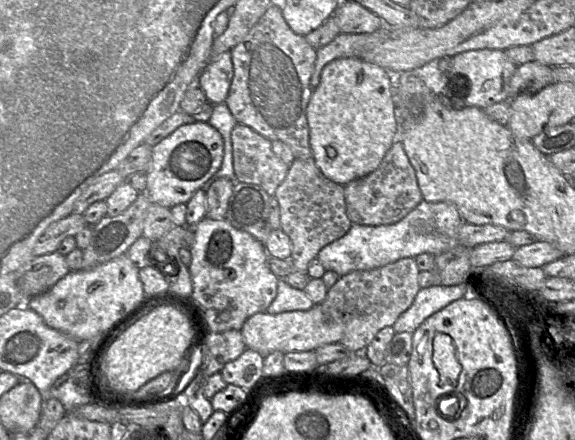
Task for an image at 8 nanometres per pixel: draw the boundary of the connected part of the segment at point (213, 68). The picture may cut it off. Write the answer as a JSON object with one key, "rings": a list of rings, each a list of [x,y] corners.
{"rings":[[[231,51],[211,58],[200,73],[196,84],[204,91],[212,105],[225,103],[233,79]]]}

